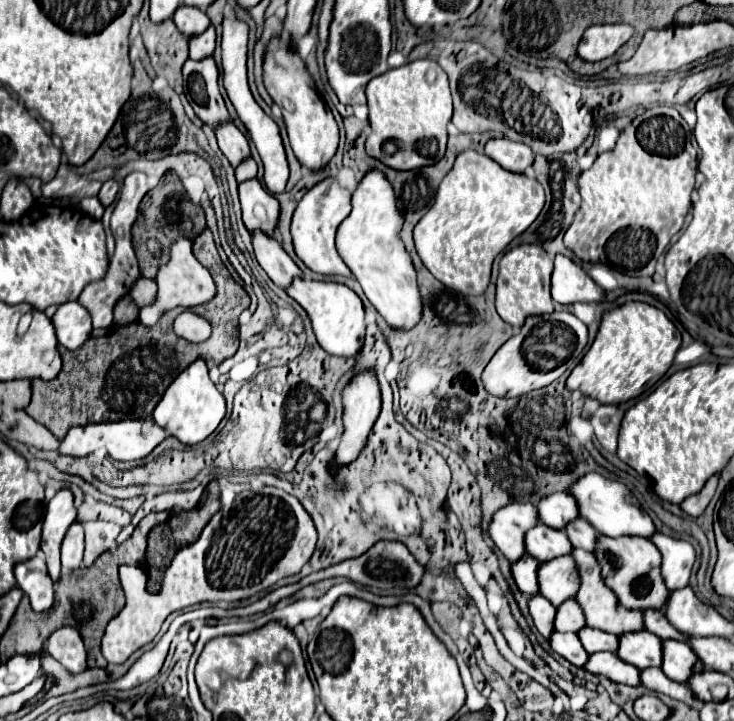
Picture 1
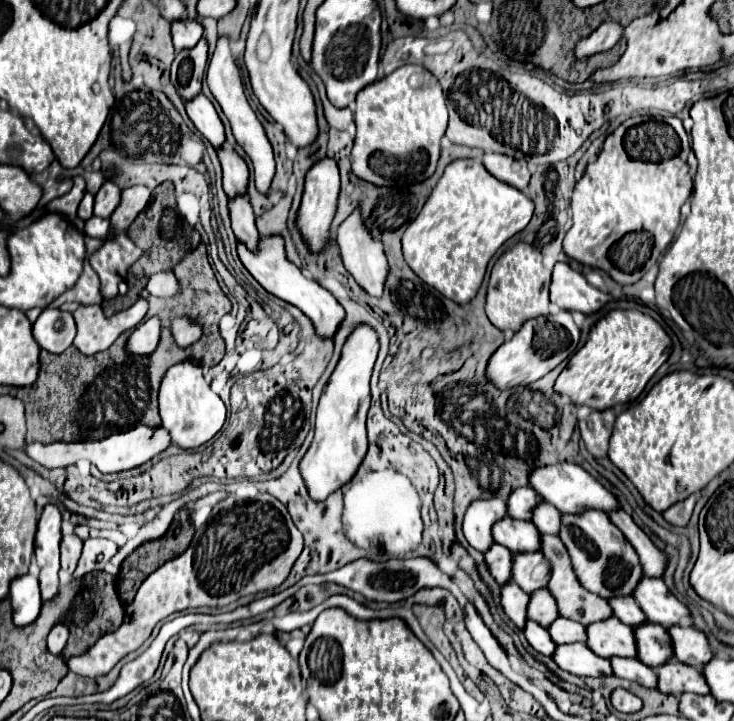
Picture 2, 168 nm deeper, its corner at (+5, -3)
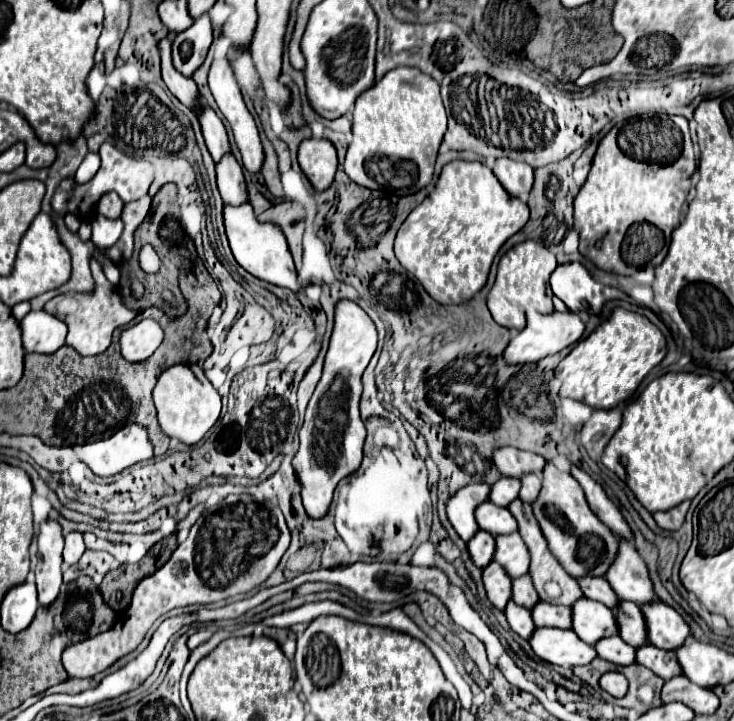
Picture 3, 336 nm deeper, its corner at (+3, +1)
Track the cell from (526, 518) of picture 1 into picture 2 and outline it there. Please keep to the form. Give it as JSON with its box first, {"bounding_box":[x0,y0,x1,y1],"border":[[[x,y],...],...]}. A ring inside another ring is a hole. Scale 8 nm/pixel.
{"bounding_box":[462,498,506,552],"border":[[[500,498],[474,500],[464,514],[462,532],[468,544],[480,552],[492,546],[492,524],[506,516],[506,502]]]}

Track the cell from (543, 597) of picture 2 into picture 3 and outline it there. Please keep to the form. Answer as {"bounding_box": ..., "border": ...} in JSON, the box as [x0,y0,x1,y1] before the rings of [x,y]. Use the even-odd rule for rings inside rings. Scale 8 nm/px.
{"bounding_box":[512,576,540,610],"border":[[[520,576],[518,580],[512,580],[512,582],[514,582],[514,602],[516,604],[530,610],[540,602],[540,596],[536,594],[536,588],[530,576]]]}

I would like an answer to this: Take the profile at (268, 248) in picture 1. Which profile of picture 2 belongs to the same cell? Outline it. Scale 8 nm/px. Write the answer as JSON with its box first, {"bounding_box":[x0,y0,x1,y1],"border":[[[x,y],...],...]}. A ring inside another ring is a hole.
{"bounding_box":[228,196,260,250],"border":[[[248,196],[228,198],[228,212],[230,212],[230,222],[236,238],[240,238],[250,250],[256,250],[256,242],[260,234],[254,224],[254,212]]]}

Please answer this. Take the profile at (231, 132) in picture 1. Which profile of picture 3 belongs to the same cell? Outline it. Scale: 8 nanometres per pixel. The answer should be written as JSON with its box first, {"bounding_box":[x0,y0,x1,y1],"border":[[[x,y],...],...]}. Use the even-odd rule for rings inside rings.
{"bounding_box":[162,36,206,116],"border":[[[170,36],[162,40],[162,80],[166,82],[168,90],[186,106],[190,108],[196,116],[202,114],[206,108],[206,100],[200,94],[196,82],[192,78],[184,78],[180,72],[174,70],[172,58],[170,58]]]}

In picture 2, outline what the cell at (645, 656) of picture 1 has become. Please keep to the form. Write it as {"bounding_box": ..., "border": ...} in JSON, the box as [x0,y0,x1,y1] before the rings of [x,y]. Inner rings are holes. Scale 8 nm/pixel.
{"bounding_box":[586,616,636,658],"border":[[[610,616],[608,620],[600,620],[596,624],[588,624],[586,636],[588,648],[602,658],[610,656],[636,658],[634,628],[616,620],[616,616]]]}

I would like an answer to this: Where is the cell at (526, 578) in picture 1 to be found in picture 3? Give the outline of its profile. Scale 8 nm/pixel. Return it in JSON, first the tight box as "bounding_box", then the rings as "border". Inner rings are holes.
{"bounding_box":[468,530,496,568],"border":[[[480,530],[474,540],[468,542],[468,550],[470,550],[470,556],[474,560],[474,564],[478,568],[486,568],[492,560],[494,560],[494,552],[496,552],[496,546],[494,546],[494,536]]]}

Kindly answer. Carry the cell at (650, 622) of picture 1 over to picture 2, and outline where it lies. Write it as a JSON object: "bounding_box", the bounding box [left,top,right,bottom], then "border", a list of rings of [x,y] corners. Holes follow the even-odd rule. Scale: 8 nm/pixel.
{"bounding_box":[608,596,646,626],"border":[[[614,596],[614,600],[608,600],[608,604],[610,604],[614,616],[618,616],[628,626],[636,626],[646,620],[644,612],[640,610],[640,606],[636,604],[636,600],[632,596]]]}

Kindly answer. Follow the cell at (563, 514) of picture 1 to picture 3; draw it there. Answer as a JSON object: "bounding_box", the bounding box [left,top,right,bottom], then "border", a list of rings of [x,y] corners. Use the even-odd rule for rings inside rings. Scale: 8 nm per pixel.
{"bounding_box":[490,476,520,508],"border":[[[502,476],[494,486],[492,486],[492,496],[490,500],[502,508],[506,508],[510,502],[514,502],[520,494],[520,480],[518,478],[506,478]]]}

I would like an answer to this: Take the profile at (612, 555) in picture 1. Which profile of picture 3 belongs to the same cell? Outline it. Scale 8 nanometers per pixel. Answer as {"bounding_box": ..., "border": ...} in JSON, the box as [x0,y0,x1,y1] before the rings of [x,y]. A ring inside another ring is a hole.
{"bounding_box":[532,464,618,578],"border":[[[554,464],[546,468],[542,476],[540,500],[532,504],[538,524],[548,540],[550,552],[558,558],[562,568],[574,578],[586,576],[606,576],[612,562],[618,556],[618,536],[590,510],[580,484],[572,474],[560,472]]]}

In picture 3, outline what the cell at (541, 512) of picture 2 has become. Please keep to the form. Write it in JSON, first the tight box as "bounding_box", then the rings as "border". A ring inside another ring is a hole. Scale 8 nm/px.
{"bounding_box":[520,476,542,504],"border":[[[522,476],[520,482],[522,482],[520,500],[522,502],[528,502],[528,504],[536,502],[538,500],[538,494],[542,490],[542,478],[538,478],[538,476]]]}

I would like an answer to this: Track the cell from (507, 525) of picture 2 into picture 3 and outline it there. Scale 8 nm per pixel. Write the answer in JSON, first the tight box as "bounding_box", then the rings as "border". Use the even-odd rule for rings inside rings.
{"bounding_box":[476,502,518,536],"border":[[[486,502],[486,504],[478,506],[476,520],[478,520],[478,526],[482,530],[490,532],[492,536],[518,532],[518,522],[514,520],[514,516],[506,508],[500,508],[492,502]]]}

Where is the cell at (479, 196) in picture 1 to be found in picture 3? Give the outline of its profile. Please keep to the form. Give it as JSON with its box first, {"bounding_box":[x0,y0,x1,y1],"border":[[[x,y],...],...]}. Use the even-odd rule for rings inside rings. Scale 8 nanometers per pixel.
{"bounding_box":[394,160,528,304],"border":[[[452,160],[442,168],[432,194],[400,226],[394,252],[434,300],[462,304],[486,284],[496,252],[528,222],[528,216],[528,206],[510,196],[486,164]]]}

